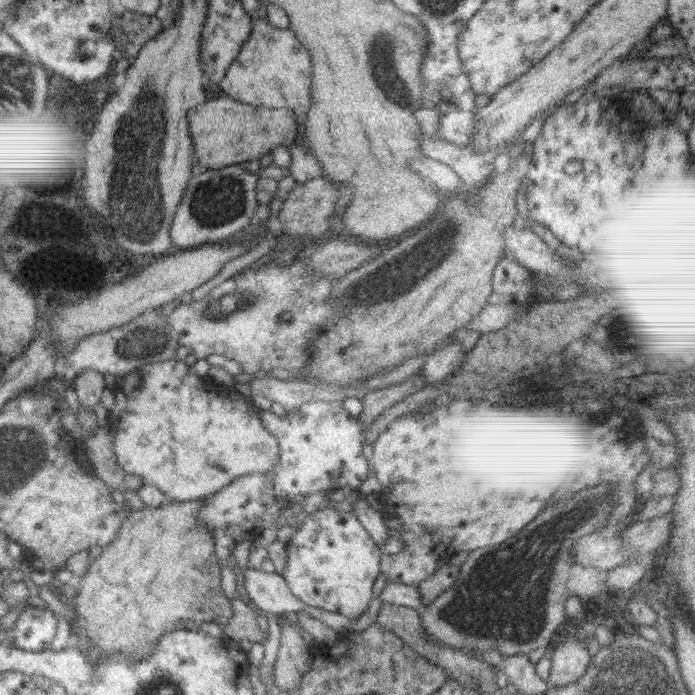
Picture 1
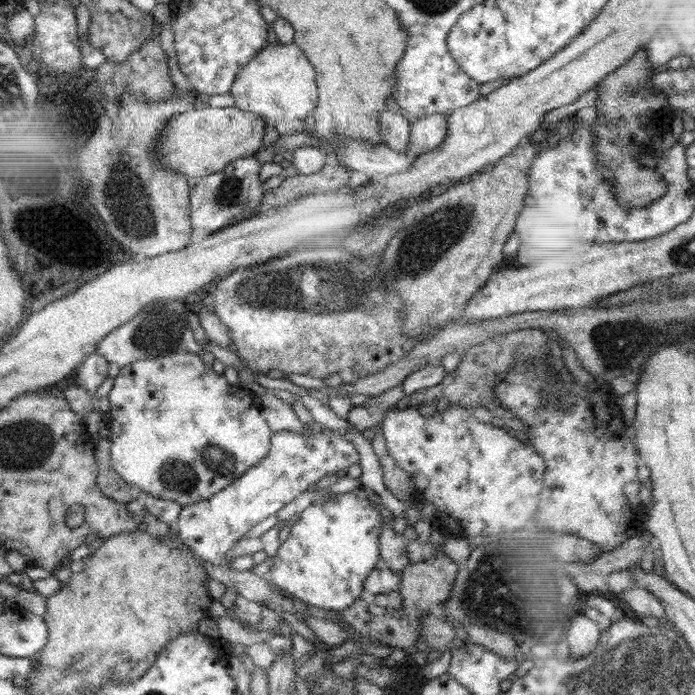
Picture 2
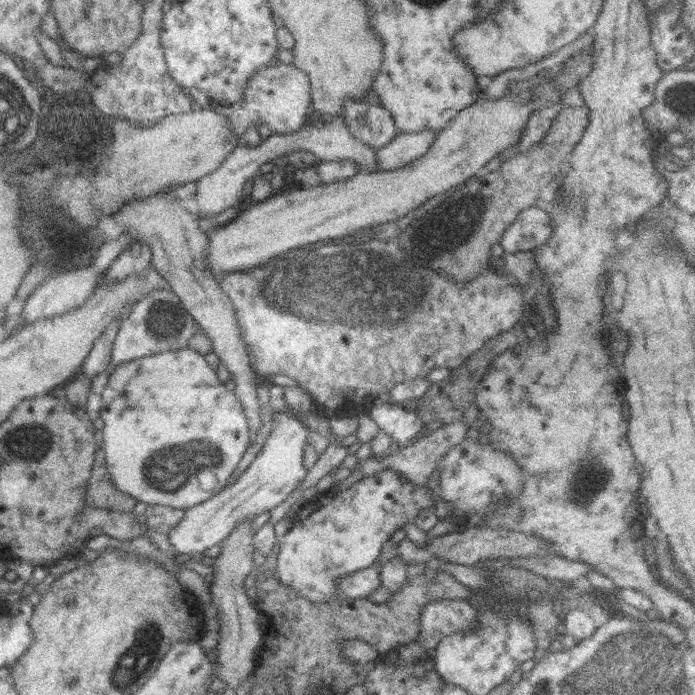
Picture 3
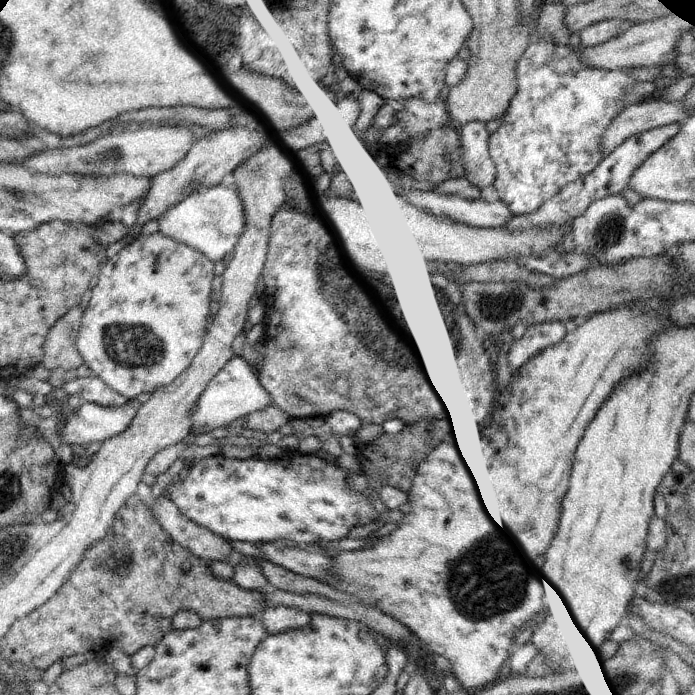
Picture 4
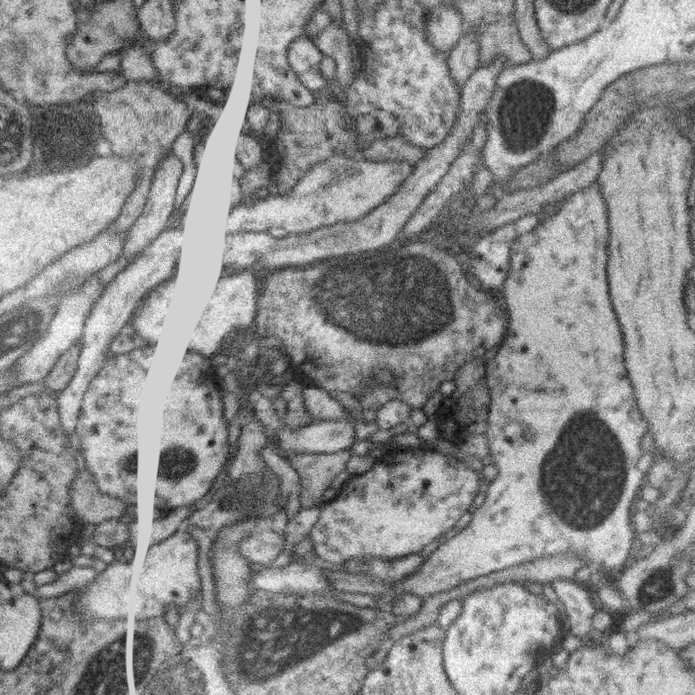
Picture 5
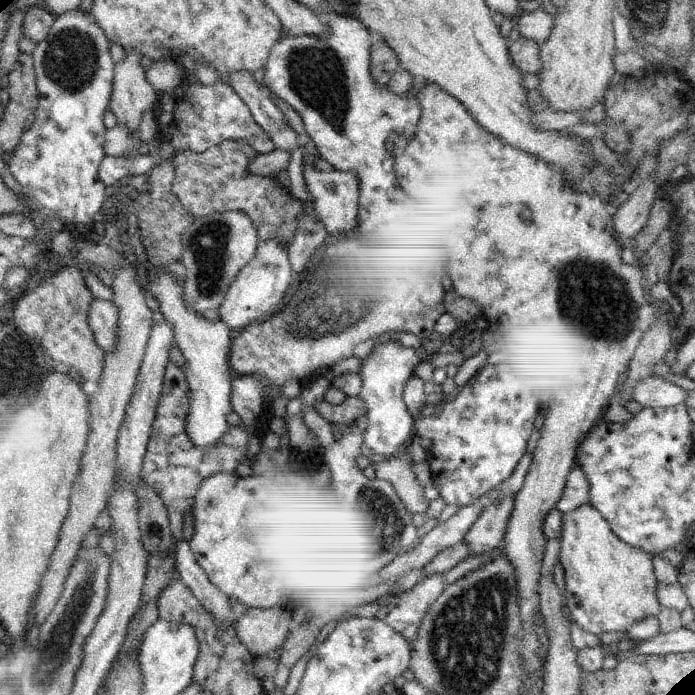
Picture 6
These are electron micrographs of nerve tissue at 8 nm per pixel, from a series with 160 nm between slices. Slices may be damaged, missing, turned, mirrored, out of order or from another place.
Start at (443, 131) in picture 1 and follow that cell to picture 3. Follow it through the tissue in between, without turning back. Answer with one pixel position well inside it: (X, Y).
(404, 149)

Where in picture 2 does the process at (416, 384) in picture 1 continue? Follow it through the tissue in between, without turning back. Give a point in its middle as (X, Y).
(372, 414)

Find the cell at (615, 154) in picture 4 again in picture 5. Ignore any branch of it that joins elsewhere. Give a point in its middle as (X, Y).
(115, 309)

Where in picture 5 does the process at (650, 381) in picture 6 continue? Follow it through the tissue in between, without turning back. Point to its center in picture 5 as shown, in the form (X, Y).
(580, 611)

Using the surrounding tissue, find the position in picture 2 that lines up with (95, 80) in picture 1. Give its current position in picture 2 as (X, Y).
(82, 82)

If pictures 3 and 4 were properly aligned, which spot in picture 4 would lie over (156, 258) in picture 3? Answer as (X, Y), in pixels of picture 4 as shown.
(240, 162)

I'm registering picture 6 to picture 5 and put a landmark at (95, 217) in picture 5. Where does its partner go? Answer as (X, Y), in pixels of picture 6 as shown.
(77, 410)

